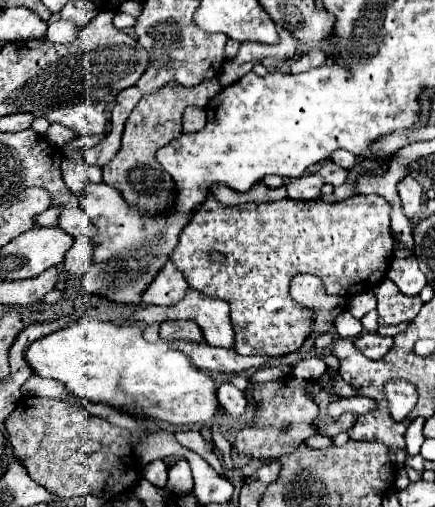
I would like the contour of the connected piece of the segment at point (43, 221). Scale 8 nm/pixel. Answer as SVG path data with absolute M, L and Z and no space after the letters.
M53 206L35 217L35 222L39 226L54 227L58 225L58 216L61 213L60 206Z

